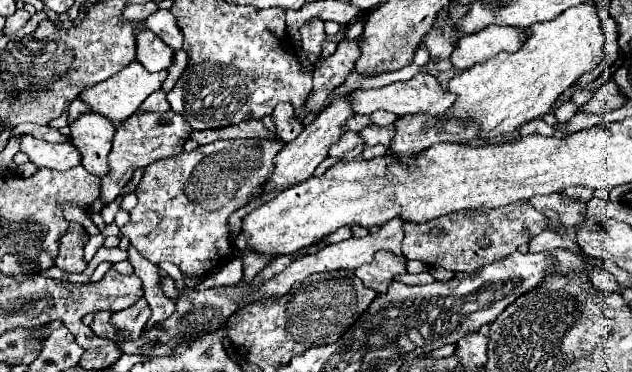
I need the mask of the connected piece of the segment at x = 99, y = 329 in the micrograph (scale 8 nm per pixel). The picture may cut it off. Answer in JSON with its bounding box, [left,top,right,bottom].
[91,312,127,340]

